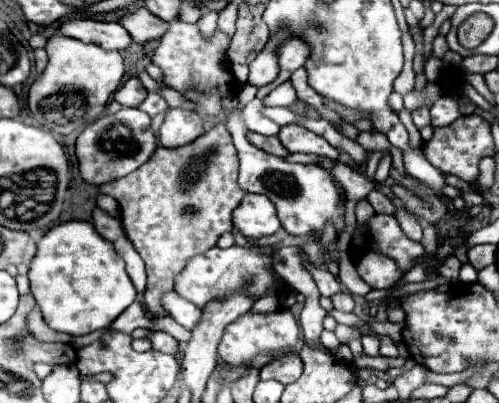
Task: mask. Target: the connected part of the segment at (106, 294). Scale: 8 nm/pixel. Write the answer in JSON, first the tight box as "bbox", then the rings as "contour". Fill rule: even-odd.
{"bbox":[28,221,136,335],"contour":[[[66,221],[52,227],[38,241],[38,253],[30,263],[28,279],[30,291],[40,307],[46,325],[54,331],[62,331],[68,335],[86,335],[108,327],[136,299],[136,289],[126,275],[124,261],[114,251],[114,245],[98,235],[90,221]]]}

